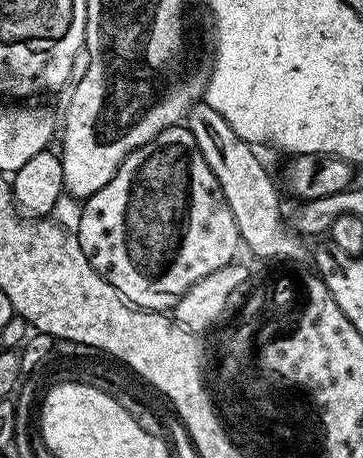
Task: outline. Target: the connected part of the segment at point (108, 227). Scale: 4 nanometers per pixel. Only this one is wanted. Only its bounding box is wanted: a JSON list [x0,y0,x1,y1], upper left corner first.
[77,124,241,310]

